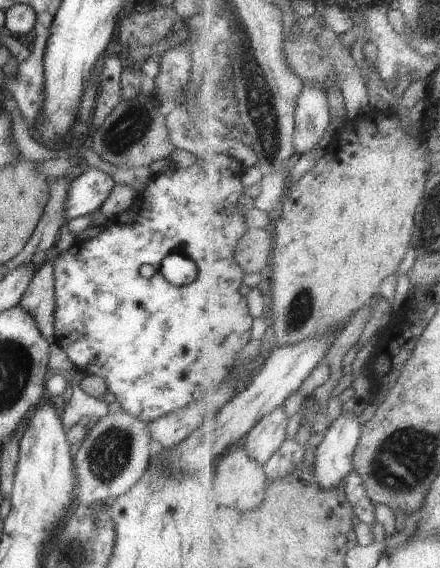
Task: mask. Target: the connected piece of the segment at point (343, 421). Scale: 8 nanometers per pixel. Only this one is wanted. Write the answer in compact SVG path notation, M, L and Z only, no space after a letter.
M342 412L324 434L313 465L319 488L337 488L353 472L355 450L364 426L358 417L351 412Z

